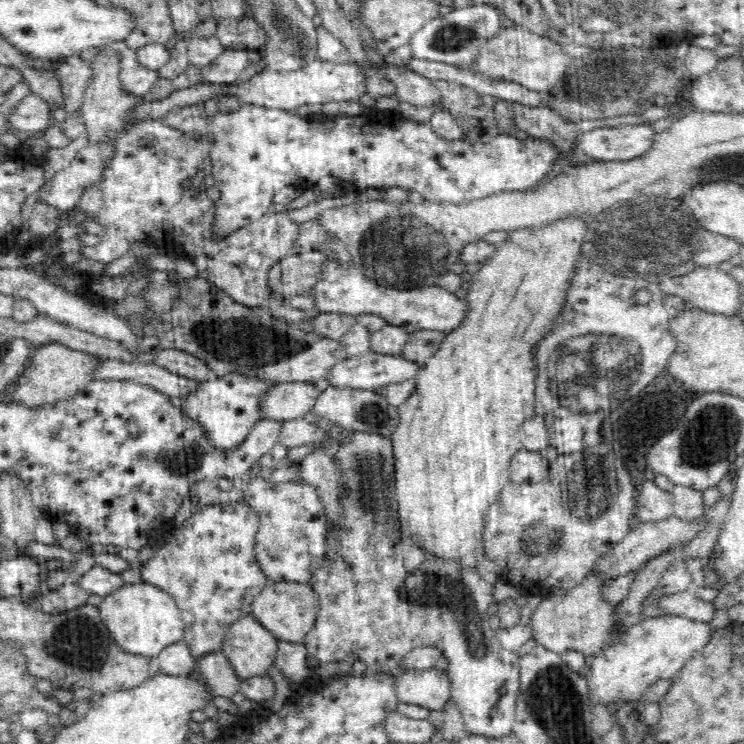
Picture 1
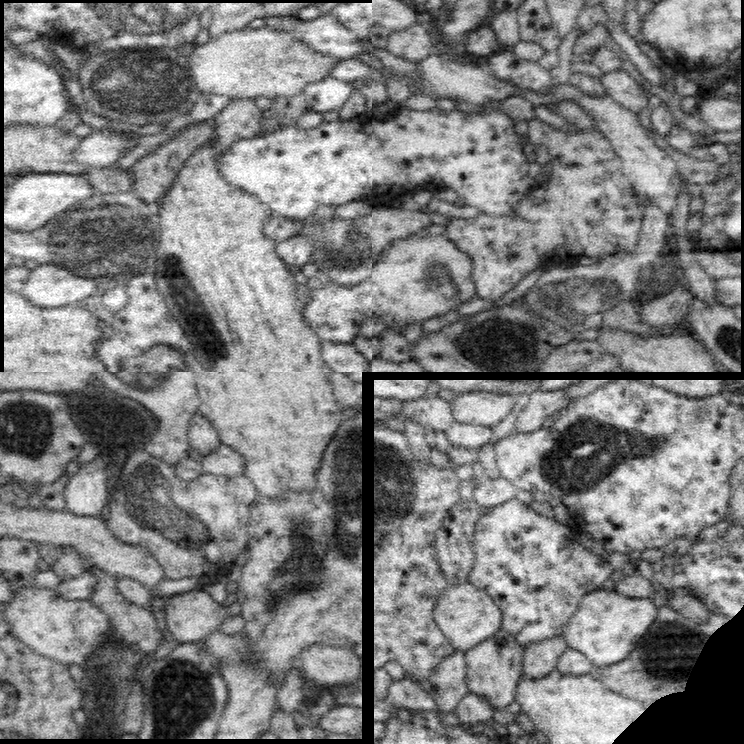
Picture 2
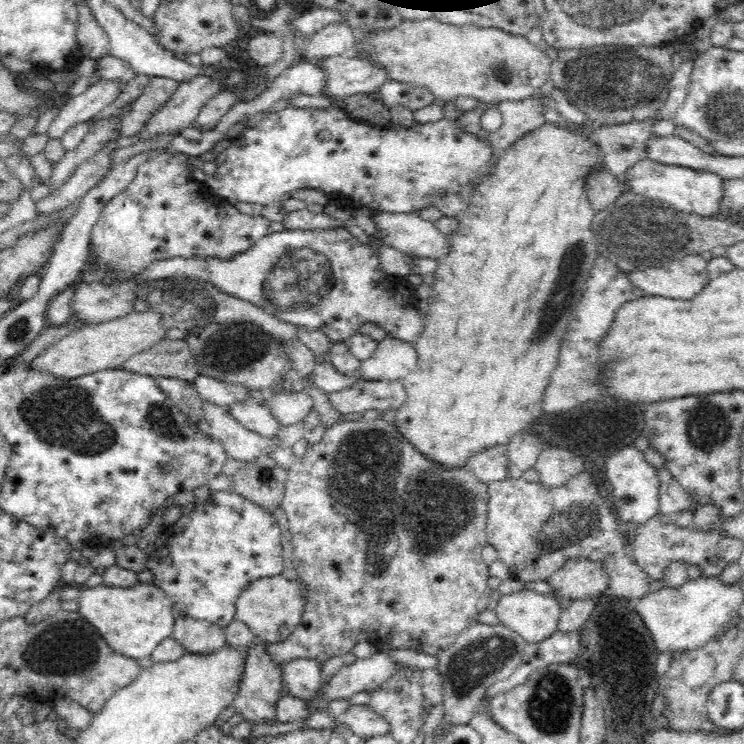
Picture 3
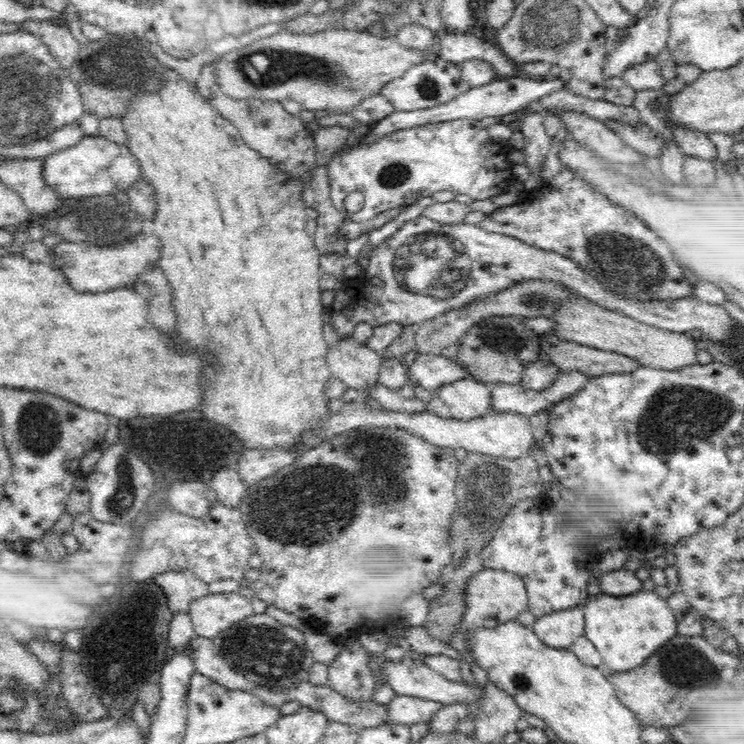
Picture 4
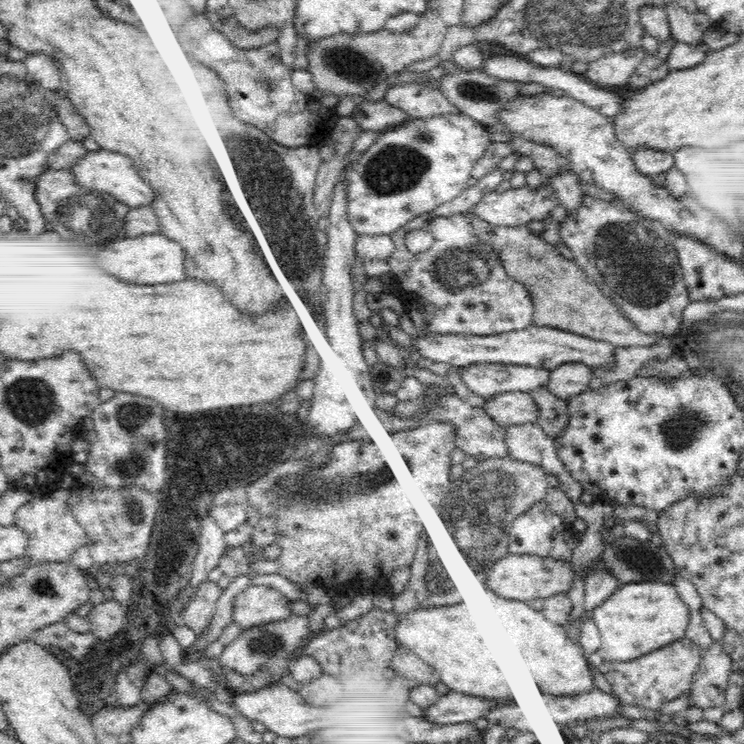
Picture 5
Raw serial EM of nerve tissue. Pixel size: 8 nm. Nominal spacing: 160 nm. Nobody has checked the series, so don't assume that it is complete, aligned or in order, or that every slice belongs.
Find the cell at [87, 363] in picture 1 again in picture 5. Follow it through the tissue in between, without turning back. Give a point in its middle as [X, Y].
[564, 297]

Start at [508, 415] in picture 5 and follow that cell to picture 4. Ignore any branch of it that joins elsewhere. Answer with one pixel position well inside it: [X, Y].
[465, 400]

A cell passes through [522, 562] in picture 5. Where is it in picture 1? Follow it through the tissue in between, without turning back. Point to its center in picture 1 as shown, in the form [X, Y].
[288, 611]

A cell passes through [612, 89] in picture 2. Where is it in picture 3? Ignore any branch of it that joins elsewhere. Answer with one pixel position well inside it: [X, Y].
[82, 109]

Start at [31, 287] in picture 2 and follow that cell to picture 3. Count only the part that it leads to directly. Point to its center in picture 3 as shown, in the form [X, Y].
[682, 280]

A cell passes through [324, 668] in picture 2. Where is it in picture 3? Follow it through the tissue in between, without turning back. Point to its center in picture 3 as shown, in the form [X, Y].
[365, 675]

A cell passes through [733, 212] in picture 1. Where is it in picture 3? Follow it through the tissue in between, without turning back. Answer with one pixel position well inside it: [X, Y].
[699, 193]

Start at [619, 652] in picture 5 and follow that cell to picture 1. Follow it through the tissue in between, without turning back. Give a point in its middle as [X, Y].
[140, 619]

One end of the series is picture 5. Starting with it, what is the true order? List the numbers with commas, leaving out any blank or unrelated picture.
5, 4, 3, 2, 1

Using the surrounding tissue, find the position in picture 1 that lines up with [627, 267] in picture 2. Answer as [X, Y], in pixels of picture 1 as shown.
[112, 268]

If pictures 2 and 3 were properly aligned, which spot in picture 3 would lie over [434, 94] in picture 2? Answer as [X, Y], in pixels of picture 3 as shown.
[305, 95]

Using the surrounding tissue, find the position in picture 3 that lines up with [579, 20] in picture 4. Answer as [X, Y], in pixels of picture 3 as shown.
[164, 12]

